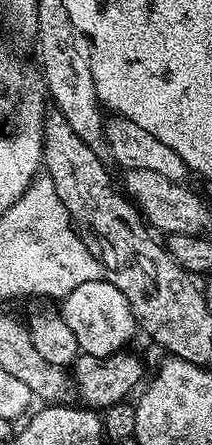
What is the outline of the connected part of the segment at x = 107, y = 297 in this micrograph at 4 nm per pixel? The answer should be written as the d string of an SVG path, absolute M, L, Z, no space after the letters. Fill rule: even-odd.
M105 279L89 281L76 287L68 296L61 298L60 316L76 335L78 348L87 357L107 357L123 352L136 334L134 316L128 299L112 282Z

